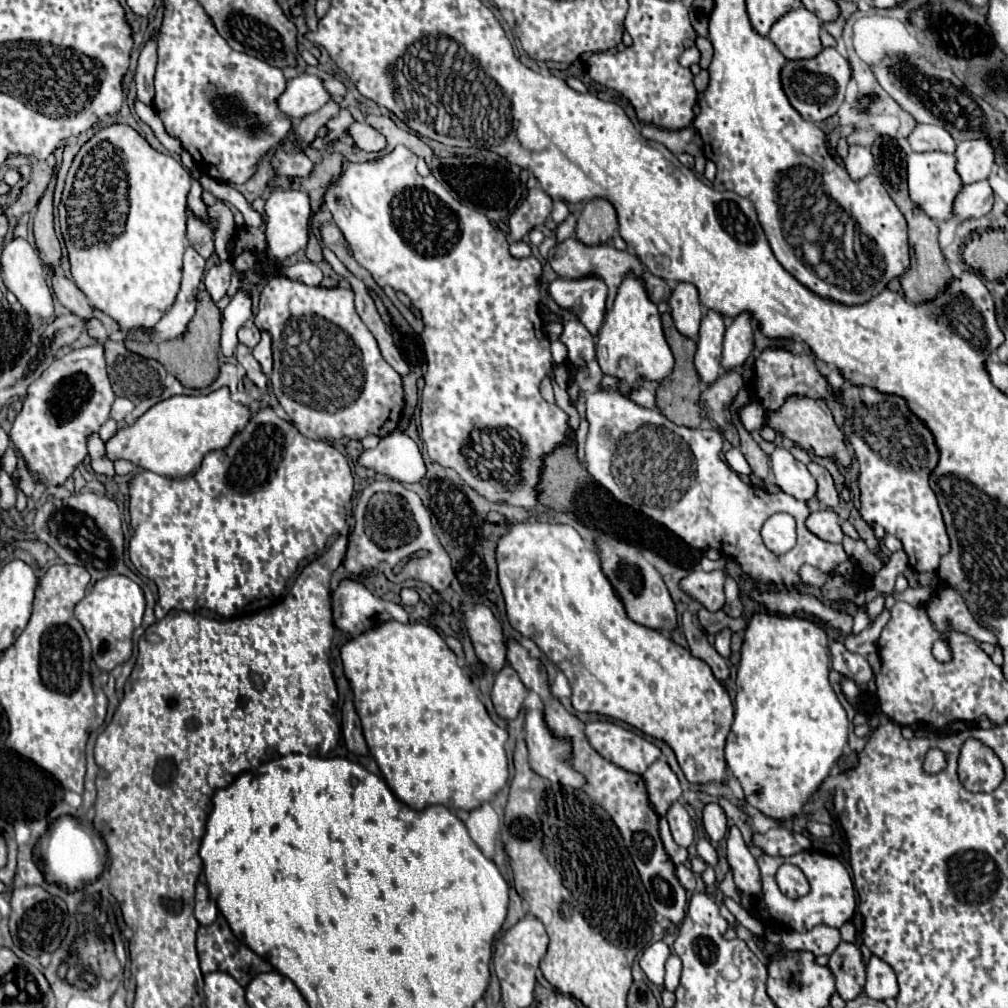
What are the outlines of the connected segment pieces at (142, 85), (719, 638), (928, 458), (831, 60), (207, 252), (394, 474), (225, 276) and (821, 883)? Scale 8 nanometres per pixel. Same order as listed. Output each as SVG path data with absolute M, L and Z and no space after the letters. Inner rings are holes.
M154 33L142 47L138 57L138 67L136 67L138 99L146 105L152 105L154 99L154 69L156 69L156 49L158 49L156 37L158 33Z
M724 629L724 631L720 631L720 633L716 635L714 649L716 649L724 659L730 657L730 629Z
M848 387L844 393L848 417L844 435L860 465L860 515L868 525L880 525L888 535L896 535L910 557L910 567L918 573L936 571L942 555L950 551L950 539L928 477L938 463L938 449L926 425L908 411L906 401L884 395L872 387Z
M824 47L814 59L786 61L780 71L780 79L790 105L806 121L824 121L832 117L844 101L846 85L850 81L850 65L834 47Z
M186 207L186 223L188 223L188 243L198 249L198 253L208 259L214 253L214 233L212 229Z
M392 431L382 437L374 449L364 449L358 457L358 465L400 483L418 483L426 475L426 465L416 441L402 431Z
M230 259L218 261L210 271L204 273L206 291L210 293L210 297L212 297L216 303L226 295L228 285L230 285L230 277L232 277L232 261L230 261Z
M808 851L808 853L796 853L790 857L770 857L770 855L762 854L758 859L758 867L762 871L762 901L758 905L758 915L764 917L760 919L766 927L776 925L780 929L788 927L792 931L810 931L812 927L824 923L830 927L842 927L846 921L852 919L854 915L854 907L856 907L856 895L854 895L854 887L852 887L852 879L845 865L836 857L831 855L822 855L816 851ZM782 863L792 863L796 867L800 867L800 871L806 875L808 883L810 883L810 891L804 897L798 899L788 899L776 885L774 873Z

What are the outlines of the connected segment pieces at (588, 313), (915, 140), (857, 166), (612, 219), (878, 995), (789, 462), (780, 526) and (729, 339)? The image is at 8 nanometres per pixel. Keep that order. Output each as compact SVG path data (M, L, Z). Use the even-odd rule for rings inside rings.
M558 277L550 285L552 299L562 307L572 311L586 329L596 337L606 313L606 295L608 287L602 279L584 277L584 279L562 279Z
M916 125L906 141L912 151L954 153L954 147L956 147L956 141L952 139L952 135L938 125Z
M850 147L850 153L844 159L844 165L846 165L848 175L854 181L860 181L860 179L864 179L866 175L872 173L874 159L872 159L870 149L866 149L866 147Z
M606 199L588 201L576 223L576 239L586 245L602 245L612 239L618 229L614 207Z
M872 957L870 963L868 963L868 969L866 969L866 975L868 975L868 979L866 979L864 993L870 999L886 1001L888 997L896 997L898 995L896 975L894 975L892 967L888 963L884 963L882 959Z
M776 447L774 453L770 455L770 463L772 463L772 473L776 477L776 485L784 493L788 493L800 501L808 501L814 497L814 493L816 493L814 477L808 473L804 463L800 463L798 459L792 457L792 453L788 449Z
M776 513L764 523L762 535L764 535L764 545L772 553L778 553L778 549L784 549L784 542L796 542L796 521L792 515Z
M742 313L732 319L732 325L726 329L724 335L724 353L722 353L722 367L724 371L740 369L754 349L752 341L752 319L748 313Z

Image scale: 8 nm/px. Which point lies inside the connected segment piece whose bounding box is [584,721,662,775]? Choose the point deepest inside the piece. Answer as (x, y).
(623, 747)

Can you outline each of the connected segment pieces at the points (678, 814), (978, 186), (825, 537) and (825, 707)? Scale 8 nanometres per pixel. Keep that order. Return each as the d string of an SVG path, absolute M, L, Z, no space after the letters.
M674 801L668 809L668 823L670 823L670 833L674 841L682 847L688 847L694 841L694 829L690 823L690 815L686 807L680 801Z
M978 181L972 185L964 185L958 193L958 199L954 199L954 219L966 221L976 219L992 209L992 189L988 187L988 181Z
M820 509L816 513L810 513L806 519L806 527L808 527L808 531L812 531L822 541L840 543L844 537L844 533L840 529L838 515L832 509Z
M758 613L750 619L746 635L744 635L744 645L742 645L742 659L738 665L738 691L736 691L736 705L734 705L734 723L732 729L728 733L726 739L726 765L732 771L732 775L738 779L738 783L744 789L746 795L746 805L754 807L756 811L760 811L766 817L772 817L776 821L790 821L792 817L798 817L804 813L804 807L814 799L814 795L818 793L820 785L824 783L824 779L830 775L832 767L836 765L836 761L840 759L840 755L844 753L846 745L848 745L848 715L846 709L842 707L842 703L838 701L834 689L828 683L828 637L824 633L824 629L820 625L816 625L814 621L802 619L802 617L784 617L784 615L774 615L774 613Z

